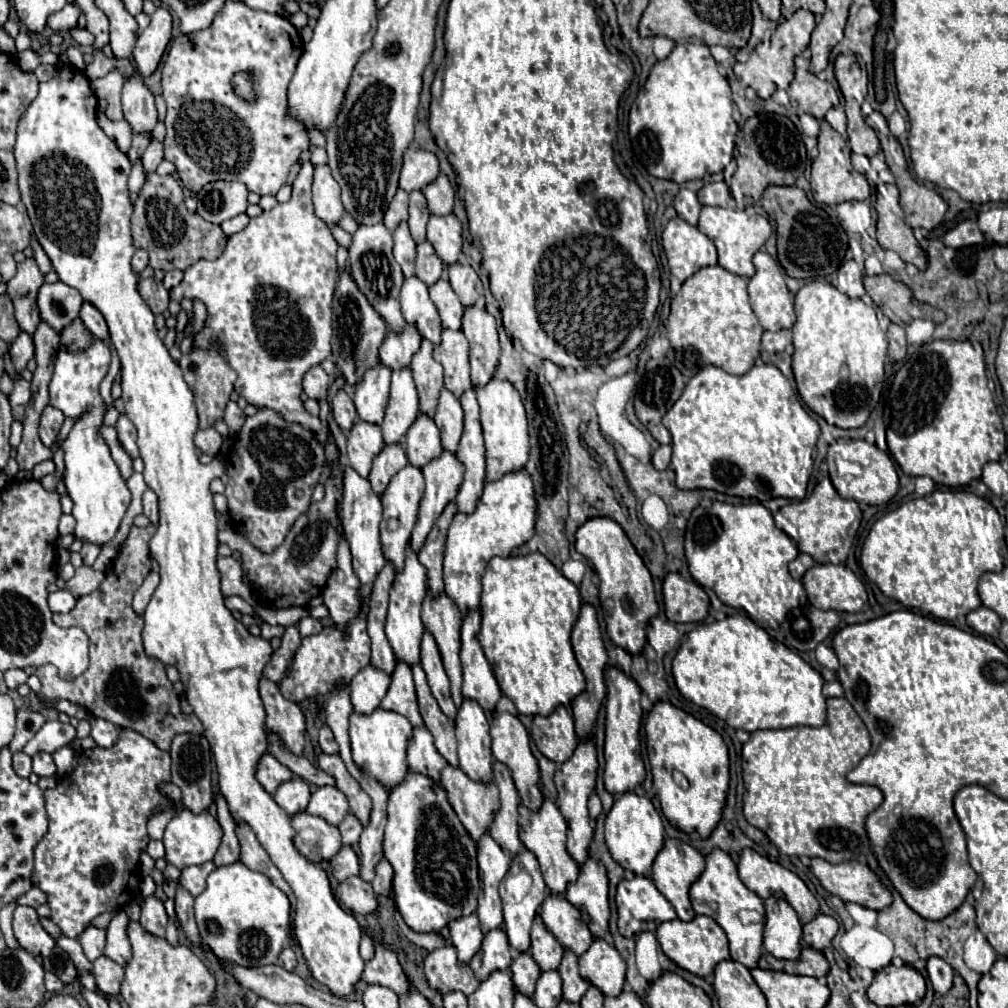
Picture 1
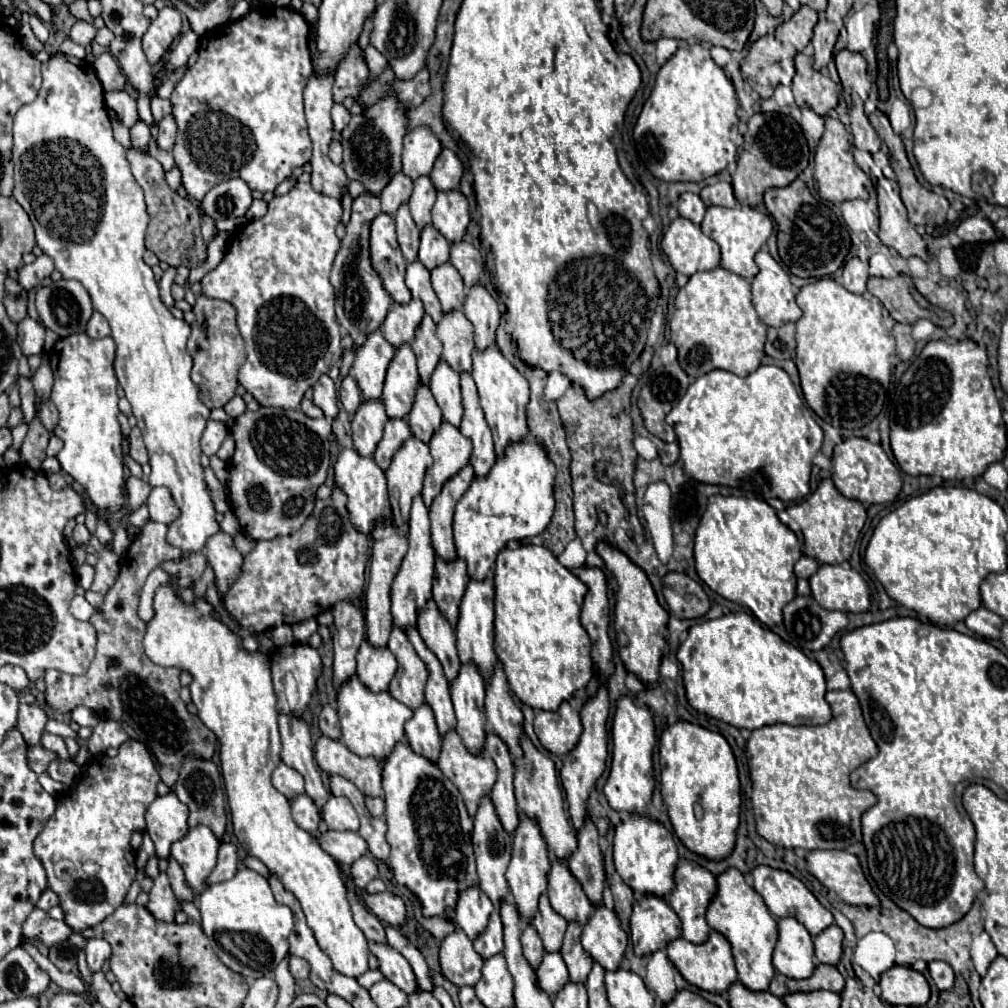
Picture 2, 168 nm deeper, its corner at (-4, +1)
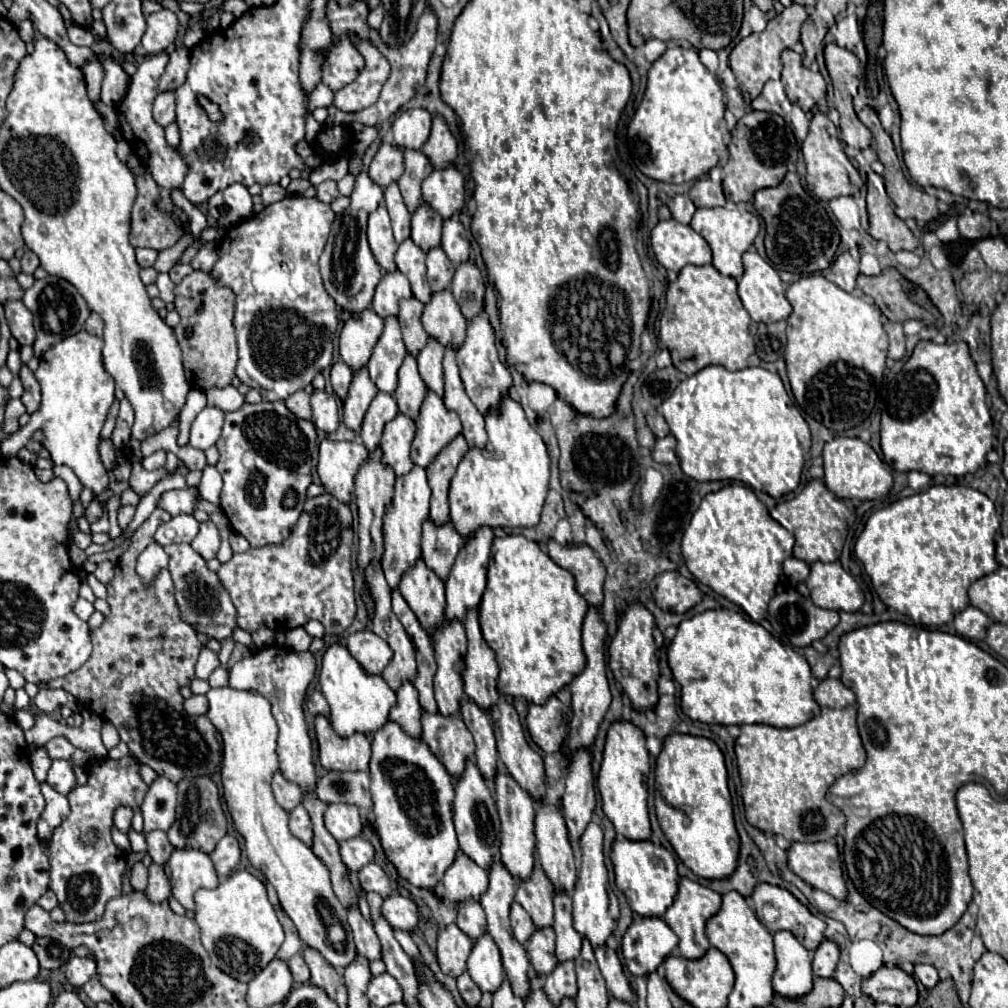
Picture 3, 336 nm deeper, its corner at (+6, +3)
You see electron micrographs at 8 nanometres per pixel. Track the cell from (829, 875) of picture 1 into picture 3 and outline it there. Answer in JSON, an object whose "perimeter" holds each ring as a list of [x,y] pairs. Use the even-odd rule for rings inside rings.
{"perimeter":[[[792,843],[788,849],[788,867],[814,889],[826,891],[840,901],[846,899],[848,889],[834,843]]]}

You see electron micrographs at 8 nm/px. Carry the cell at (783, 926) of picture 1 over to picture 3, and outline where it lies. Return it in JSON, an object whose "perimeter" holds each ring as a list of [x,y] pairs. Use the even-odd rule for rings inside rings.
{"perimeter":[[[774,933],[776,947],[776,971],[772,977],[772,987],[784,997],[802,997],[812,985],[812,953],[790,933]]]}

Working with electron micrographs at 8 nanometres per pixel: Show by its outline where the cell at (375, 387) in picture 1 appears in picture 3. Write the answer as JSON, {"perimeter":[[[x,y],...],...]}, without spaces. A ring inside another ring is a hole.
{"perimeter":[[[366,309],[344,323],[340,333],[340,355],[352,371],[360,371],[368,365],[382,329],[384,321],[372,309]]]}

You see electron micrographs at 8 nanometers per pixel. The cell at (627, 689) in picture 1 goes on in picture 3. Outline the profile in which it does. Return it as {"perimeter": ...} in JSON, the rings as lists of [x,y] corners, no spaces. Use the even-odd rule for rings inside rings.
{"perimeter":[[[614,721],[606,735],[604,759],[598,773],[598,791],[602,797],[602,811],[614,823],[616,833],[634,841],[650,839],[650,821],[646,809],[646,775],[650,771],[650,753],[646,749],[646,737],[640,727],[630,721]]]}

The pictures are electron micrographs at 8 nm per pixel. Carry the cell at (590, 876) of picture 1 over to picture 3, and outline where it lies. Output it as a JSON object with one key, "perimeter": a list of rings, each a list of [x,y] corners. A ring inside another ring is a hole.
{"perimeter":[[[578,751],[568,765],[566,793],[562,797],[562,815],[572,843],[578,843],[586,831],[596,807],[590,751]]]}

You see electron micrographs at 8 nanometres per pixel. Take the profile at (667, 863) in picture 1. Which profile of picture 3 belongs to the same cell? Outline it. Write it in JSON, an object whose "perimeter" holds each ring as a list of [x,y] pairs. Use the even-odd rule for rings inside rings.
{"perimeter":[[[680,877],[678,883],[678,893],[674,897],[674,903],[666,909],[664,913],[664,921],[670,925],[670,929],[678,935],[680,943],[678,943],[678,955],[686,957],[686,959],[698,959],[702,957],[702,953],[710,947],[710,941],[704,933],[704,925],[706,921],[720,909],[720,895],[716,891],[712,891],[706,885],[700,885],[688,877]]]}

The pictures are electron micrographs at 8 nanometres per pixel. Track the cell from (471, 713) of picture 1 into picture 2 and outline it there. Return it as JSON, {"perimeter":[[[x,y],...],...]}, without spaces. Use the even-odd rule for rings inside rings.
{"perimeter":[[[462,663],[456,679],[450,683],[452,703],[456,709],[456,731],[472,753],[480,753],[486,737],[484,715],[486,683],[474,663]]]}

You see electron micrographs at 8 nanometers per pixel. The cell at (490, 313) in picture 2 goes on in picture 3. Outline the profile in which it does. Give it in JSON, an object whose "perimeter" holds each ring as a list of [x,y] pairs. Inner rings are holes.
{"perimeter":[[[466,261],[462,265],[458,265],[454,279],[452,279],[452,287],[450,287],[454,299],[460,305],[462,315],[470,321],[476,315],[482,313],[484,307],[484,281],[480,277],[480,271],[476,269],[474,263]]]}

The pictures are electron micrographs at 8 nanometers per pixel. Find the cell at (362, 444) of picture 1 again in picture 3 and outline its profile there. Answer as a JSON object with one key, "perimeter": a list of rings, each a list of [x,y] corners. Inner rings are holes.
{"perimeter":[[[360,369],[354,373],[354,381],[350,385],[350,391],[348,391],[348,397],[344,401],[344,413],[342,413],[342,419],[344,419],[344,425],[348,429],[352,429],[354,433],[360,433],[360,427],[362,427],[362,421],[370,409],[370,403],[372,399],[376,397],[378,389],[376,385],[370,381],[366,369]]]}

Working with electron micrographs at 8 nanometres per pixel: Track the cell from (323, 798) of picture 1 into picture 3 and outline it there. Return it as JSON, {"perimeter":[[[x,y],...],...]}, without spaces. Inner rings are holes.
{"perimeter":[[[330,803],[324,813],[324,825],[336,841],[344,841],[360,835],[362,821],[356,805],[348,803]]]}

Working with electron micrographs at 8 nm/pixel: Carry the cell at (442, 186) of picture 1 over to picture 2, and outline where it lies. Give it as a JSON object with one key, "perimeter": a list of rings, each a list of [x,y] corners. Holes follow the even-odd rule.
{"perimeter":[[[444,147],[434,163],[430,179],[438,191],[450,191],[450,189],[458,187],[462,171],[464,171],[464,167],[462,167],[462,161],[458,159],[458,155],[452,149]]]}

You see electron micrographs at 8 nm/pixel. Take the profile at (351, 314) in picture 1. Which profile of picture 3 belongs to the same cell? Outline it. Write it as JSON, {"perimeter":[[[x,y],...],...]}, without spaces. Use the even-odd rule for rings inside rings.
{"perimeter":[[[362,171],[356,177],[356,185],[350,195],[350,205],[340,217],[334,219],[326,249],[320,255],[320,273],[322,273],[326,293],[334,299],[340,311],[346,311],[352,315],[362,313],[364,309],[370,307],[374,289],[382,279],[380,265],[376,263],[366,241],[366,219],[378,207],[380,199],[382,199],[382,189],[374,185],[374,181],[370,181],[366,171]]]}

